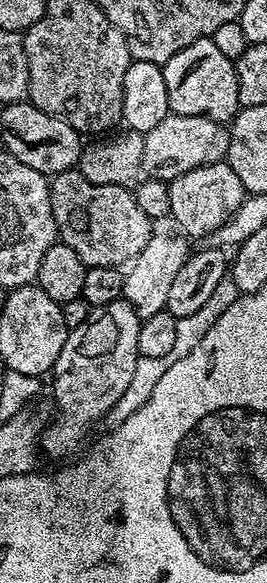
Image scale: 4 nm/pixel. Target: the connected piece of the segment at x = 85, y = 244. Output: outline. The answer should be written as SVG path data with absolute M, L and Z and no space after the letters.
M71 168L49 181L49 198L60 240L79 255L86 267L124 266L147 245L151 222L139 211L139 203L135 203L126 186L91 183L76 168Z

